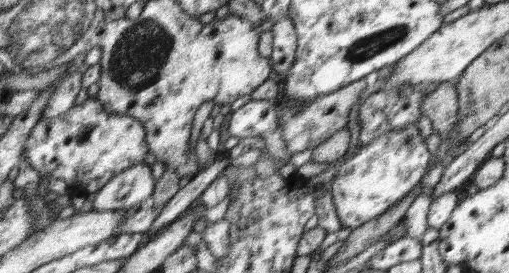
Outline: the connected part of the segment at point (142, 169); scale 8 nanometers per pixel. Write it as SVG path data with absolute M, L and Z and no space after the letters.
M146 163L133 165L132 168L117 173L116 177L96 191L92 209L105 211L129 208L137 211L150 203L155 184L150 165Z

